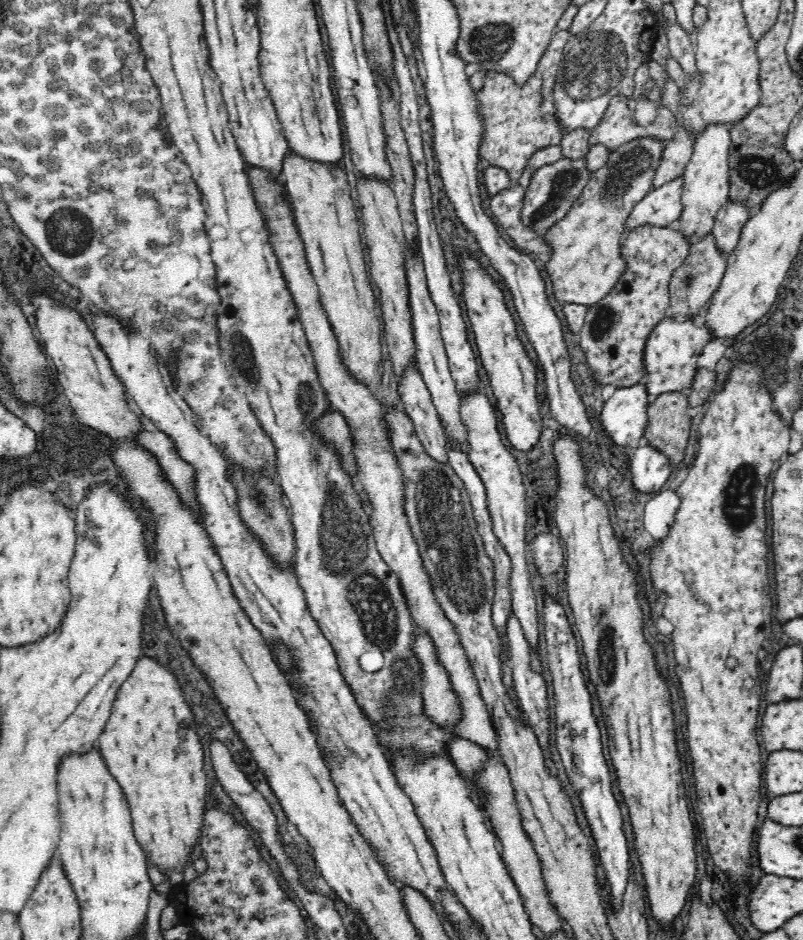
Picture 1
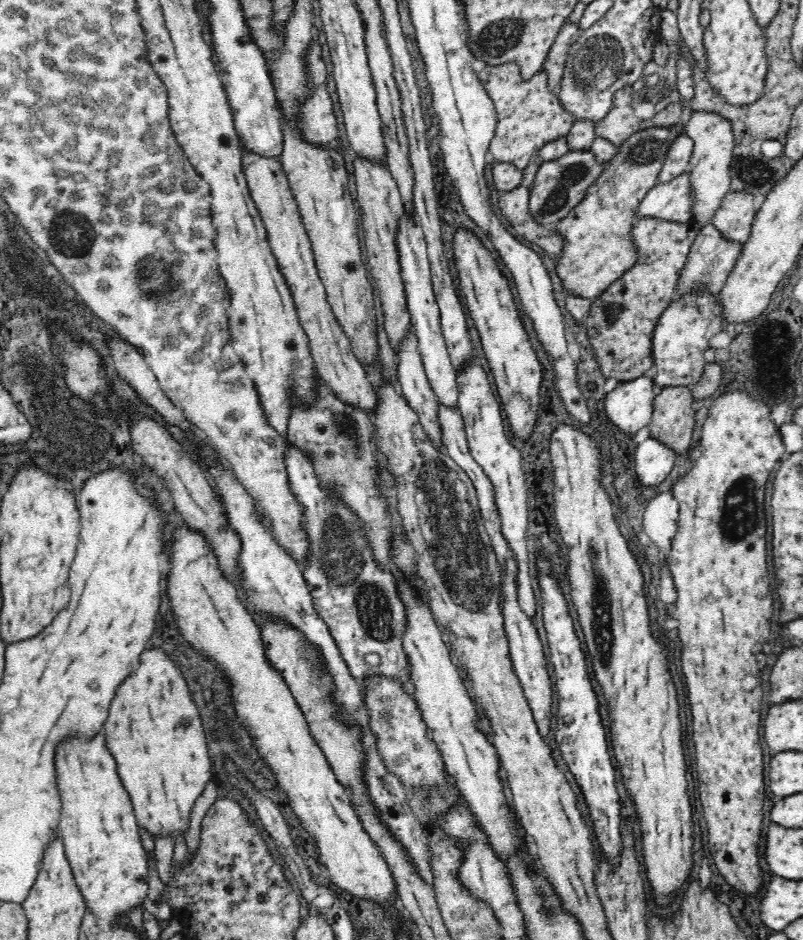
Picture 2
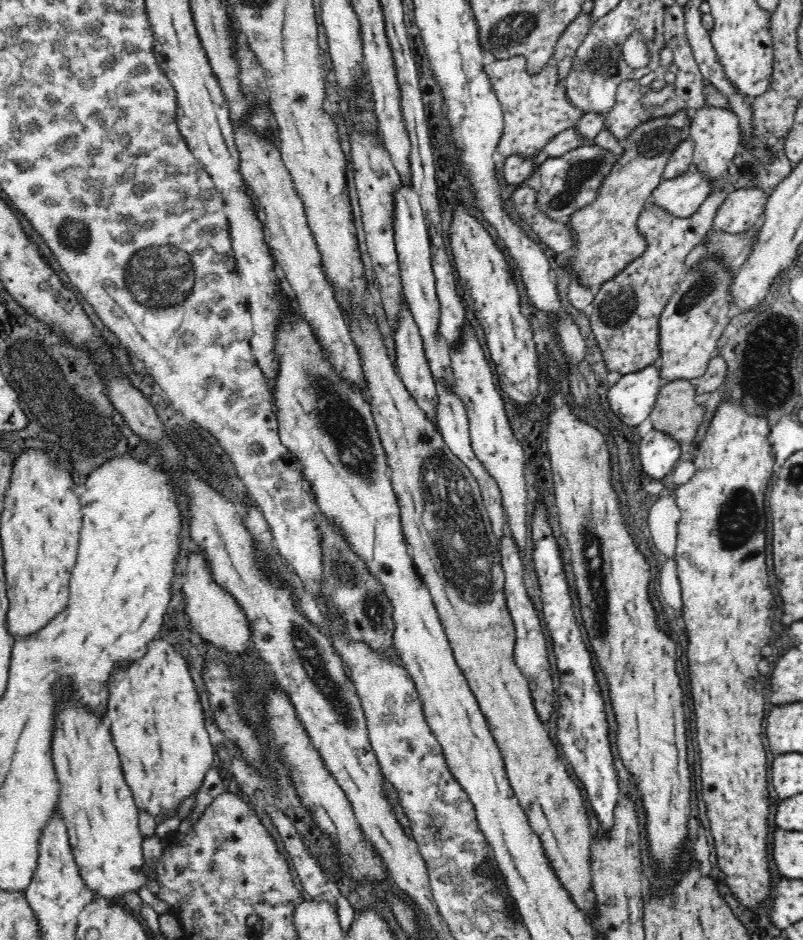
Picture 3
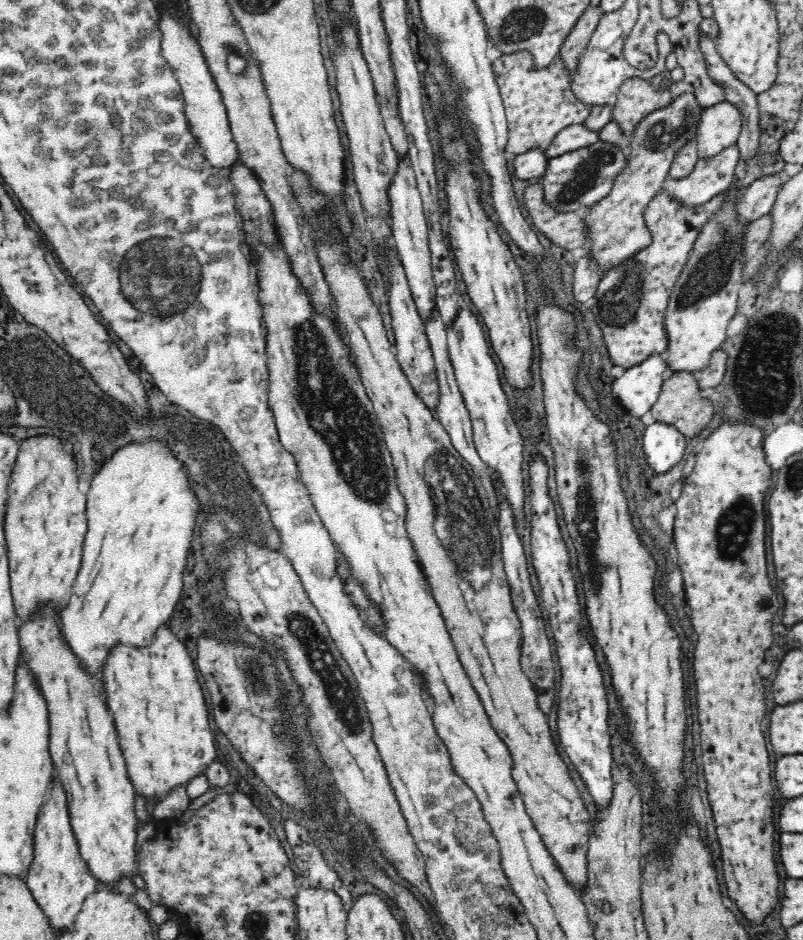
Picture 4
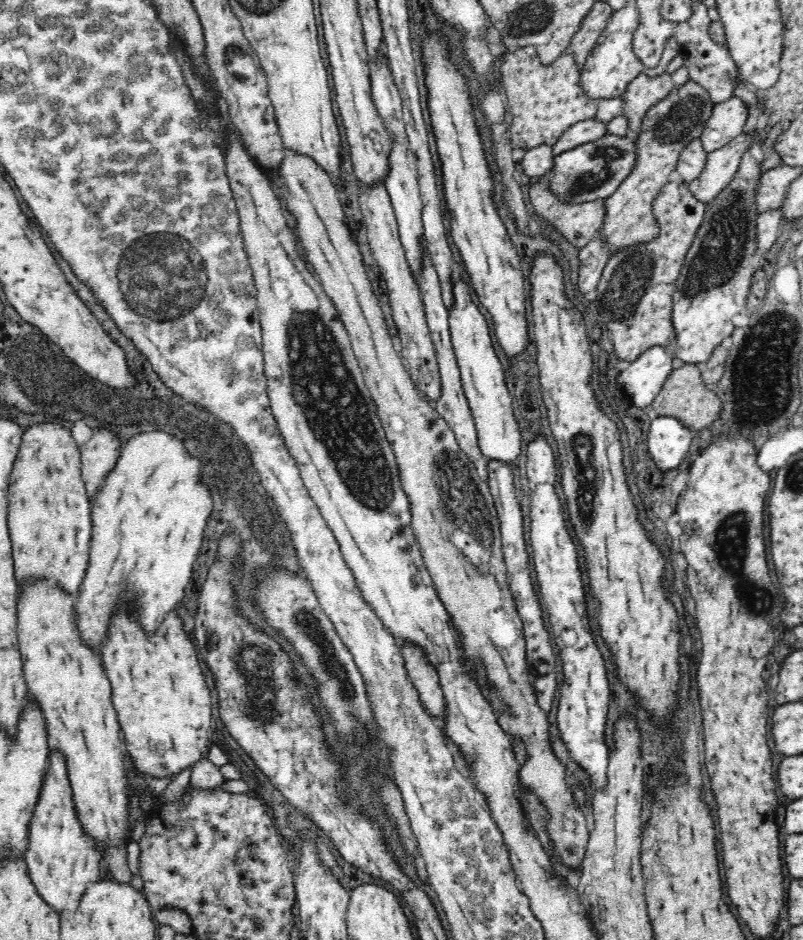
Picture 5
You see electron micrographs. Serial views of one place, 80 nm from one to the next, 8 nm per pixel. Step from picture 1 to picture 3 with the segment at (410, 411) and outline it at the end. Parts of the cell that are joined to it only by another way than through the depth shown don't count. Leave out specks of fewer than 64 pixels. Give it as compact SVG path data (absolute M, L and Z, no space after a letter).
M406 300L402 305L402 312L399 318L397 329L393 333L395 338L395 367L397 368L397 374L406 391L410 393L410 397L416 401L416 405L424 411L424 417L428 419L434 425L434 429L438 431L436 425L435 412L439 403L439 396L437 393L436 381L432 379L430 375L430 367L428 367L428 361L426 361L426 355L424 355L424 346L421 338L421 334L418 332L418 325L414 323L414 317L412 317L412 311L408 306Z

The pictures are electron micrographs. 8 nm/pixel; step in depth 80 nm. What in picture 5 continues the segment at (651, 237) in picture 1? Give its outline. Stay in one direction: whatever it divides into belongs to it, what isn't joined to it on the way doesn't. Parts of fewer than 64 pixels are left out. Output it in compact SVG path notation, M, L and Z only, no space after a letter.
M666 183L653 203L659 234L652 242L640 243L609 257L595 290L602 322L612 335L618 359L633 363L653 346L668 347L675 342L672 327L672 296L675 282L694 238L704 222L708 205L699 202L686 183Z

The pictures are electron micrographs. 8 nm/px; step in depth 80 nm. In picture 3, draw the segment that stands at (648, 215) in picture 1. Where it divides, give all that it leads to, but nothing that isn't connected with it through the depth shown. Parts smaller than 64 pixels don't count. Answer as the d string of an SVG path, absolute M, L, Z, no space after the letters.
M692 164L684 174L660 182L650 194L646 207L660 207L675 218L690 218L706 201L708 192L710 185Z

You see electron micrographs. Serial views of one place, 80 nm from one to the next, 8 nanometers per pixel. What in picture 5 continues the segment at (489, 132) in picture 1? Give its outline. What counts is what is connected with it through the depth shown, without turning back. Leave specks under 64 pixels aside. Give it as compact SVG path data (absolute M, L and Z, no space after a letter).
M535 46L506 52L500 60L500 86L510 116L509 139L512 150L528 150L540 145L551 147L560 134L573 124L590 120L596 114L598 101L588 97L580 87L580 68L567 52L554 62L542 65Z

